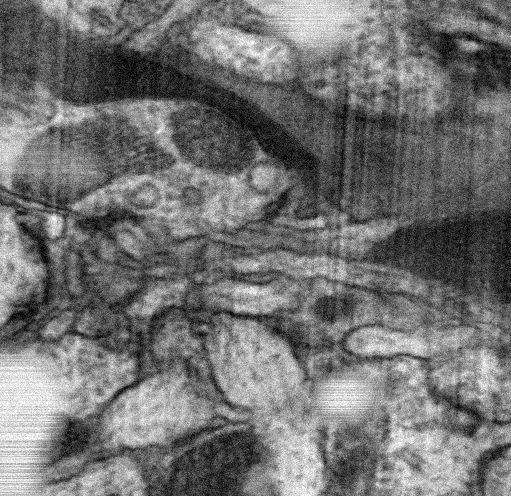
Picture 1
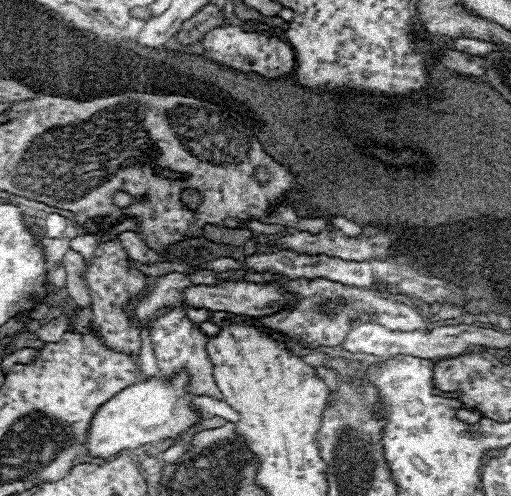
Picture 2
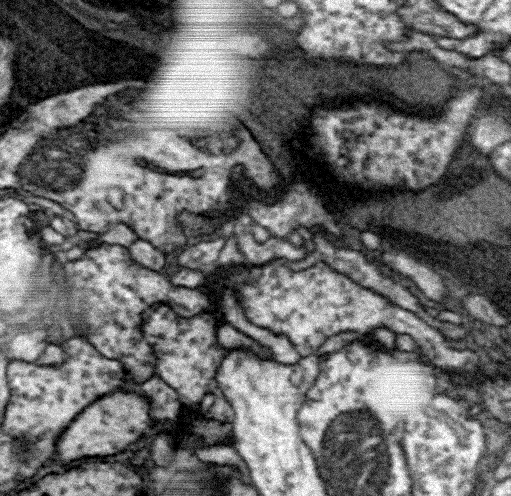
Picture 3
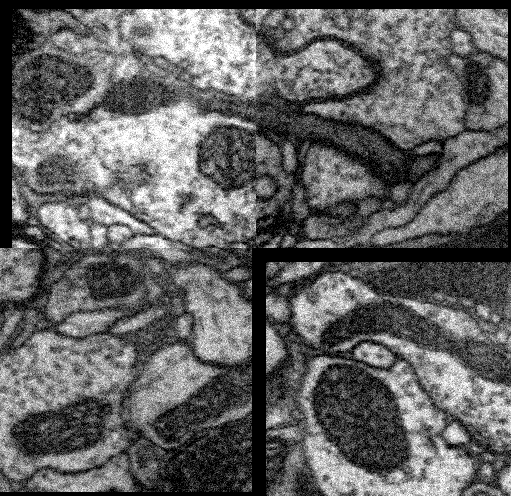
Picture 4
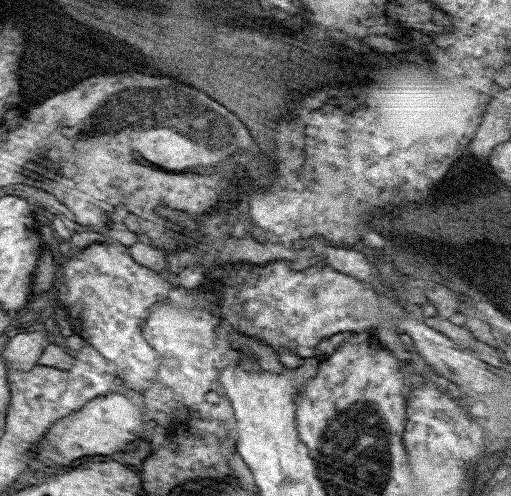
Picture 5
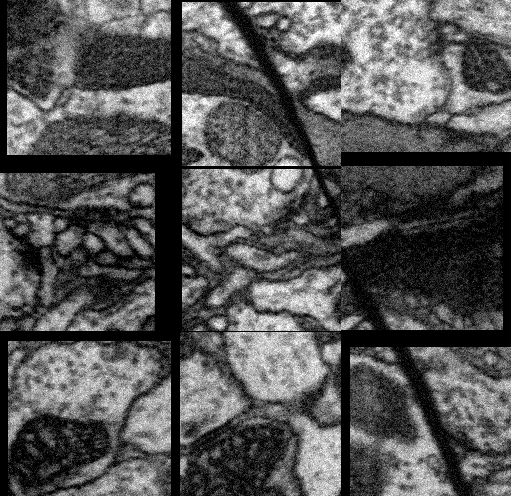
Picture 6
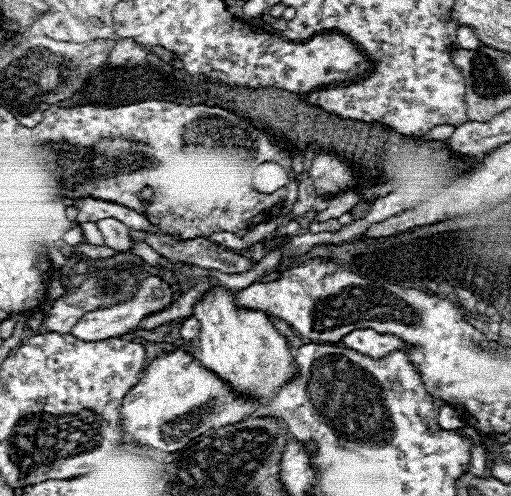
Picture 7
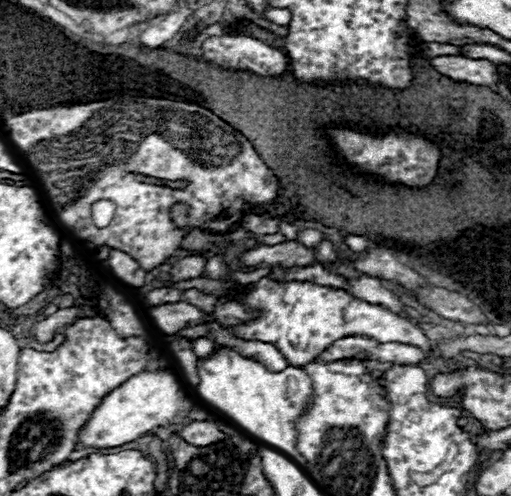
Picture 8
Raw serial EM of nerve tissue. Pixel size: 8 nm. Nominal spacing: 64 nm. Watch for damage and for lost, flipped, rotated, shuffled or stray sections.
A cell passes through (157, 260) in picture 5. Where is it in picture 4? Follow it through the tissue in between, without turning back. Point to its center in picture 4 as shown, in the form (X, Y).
(117, 233)

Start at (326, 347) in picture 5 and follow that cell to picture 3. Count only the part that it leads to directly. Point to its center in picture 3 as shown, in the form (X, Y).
(342, 341)

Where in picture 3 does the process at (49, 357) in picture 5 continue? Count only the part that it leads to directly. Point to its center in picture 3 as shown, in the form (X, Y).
(53, 356)

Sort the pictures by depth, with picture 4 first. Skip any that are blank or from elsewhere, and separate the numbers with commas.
4, 7, 6, 1, 2, 8, 3, 5

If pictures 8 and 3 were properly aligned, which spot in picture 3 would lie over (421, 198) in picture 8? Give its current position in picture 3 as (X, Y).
(427, 192)

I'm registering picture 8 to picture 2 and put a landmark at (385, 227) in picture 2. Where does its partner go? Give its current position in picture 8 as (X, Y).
(379, 233)

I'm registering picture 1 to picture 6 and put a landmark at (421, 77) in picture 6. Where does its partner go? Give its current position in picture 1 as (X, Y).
(433, 85)

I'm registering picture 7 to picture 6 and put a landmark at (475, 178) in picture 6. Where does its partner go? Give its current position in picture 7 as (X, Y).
(497, 172)

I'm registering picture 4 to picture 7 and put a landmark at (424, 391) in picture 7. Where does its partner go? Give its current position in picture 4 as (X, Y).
(434, 405)

